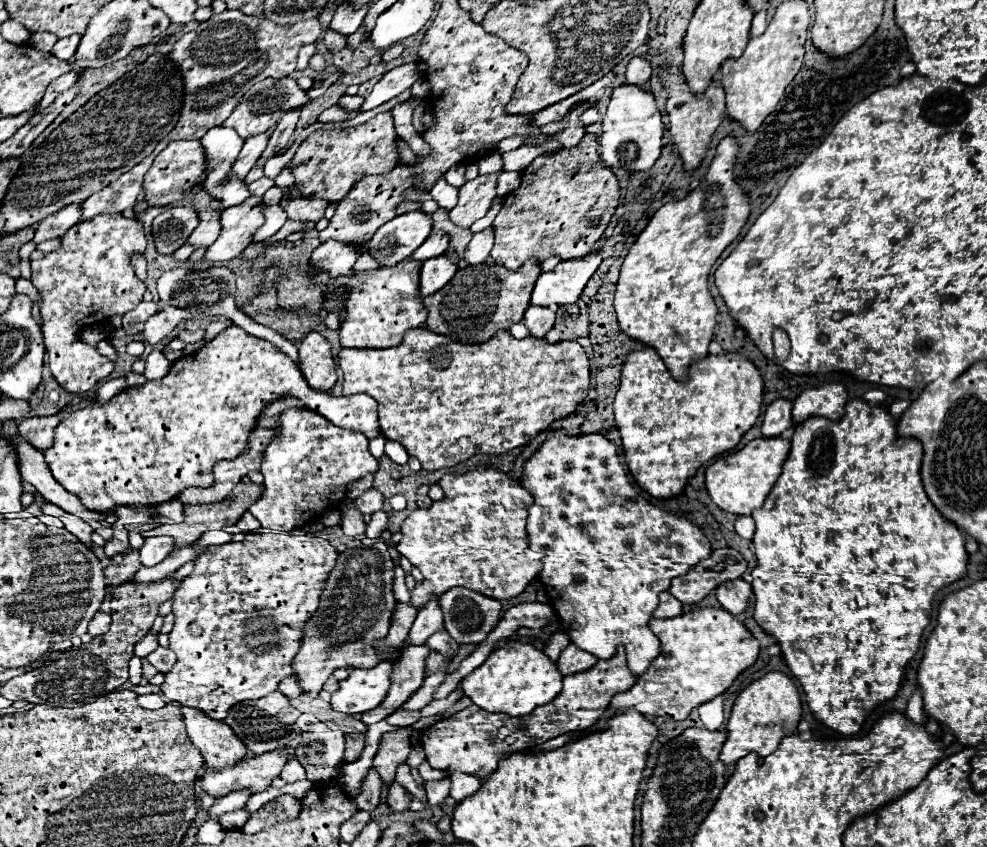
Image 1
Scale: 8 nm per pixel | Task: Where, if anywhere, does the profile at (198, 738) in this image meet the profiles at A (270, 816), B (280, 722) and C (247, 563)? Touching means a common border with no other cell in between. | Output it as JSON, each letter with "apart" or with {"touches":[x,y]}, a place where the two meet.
{"A":"apart","B":{"touches":[233,731]},"C":{"touches":[203,713]}}

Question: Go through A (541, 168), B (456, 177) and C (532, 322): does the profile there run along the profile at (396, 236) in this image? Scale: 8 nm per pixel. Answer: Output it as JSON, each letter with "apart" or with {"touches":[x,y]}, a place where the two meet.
{"A":"apart","B":"apart","C":"apart"}

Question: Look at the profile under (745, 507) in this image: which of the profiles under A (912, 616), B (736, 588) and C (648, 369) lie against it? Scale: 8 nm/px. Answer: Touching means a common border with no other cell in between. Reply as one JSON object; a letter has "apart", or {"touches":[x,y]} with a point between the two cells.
{"A":{"touches":[775,480]},"B":"apart","C":{"touches":[717,456]}}

